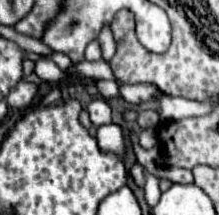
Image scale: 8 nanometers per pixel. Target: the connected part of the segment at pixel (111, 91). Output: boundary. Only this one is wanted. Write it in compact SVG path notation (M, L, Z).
M98 79L98 81L94 81L94 85L102 97L118 97L118 85L114 81Z

